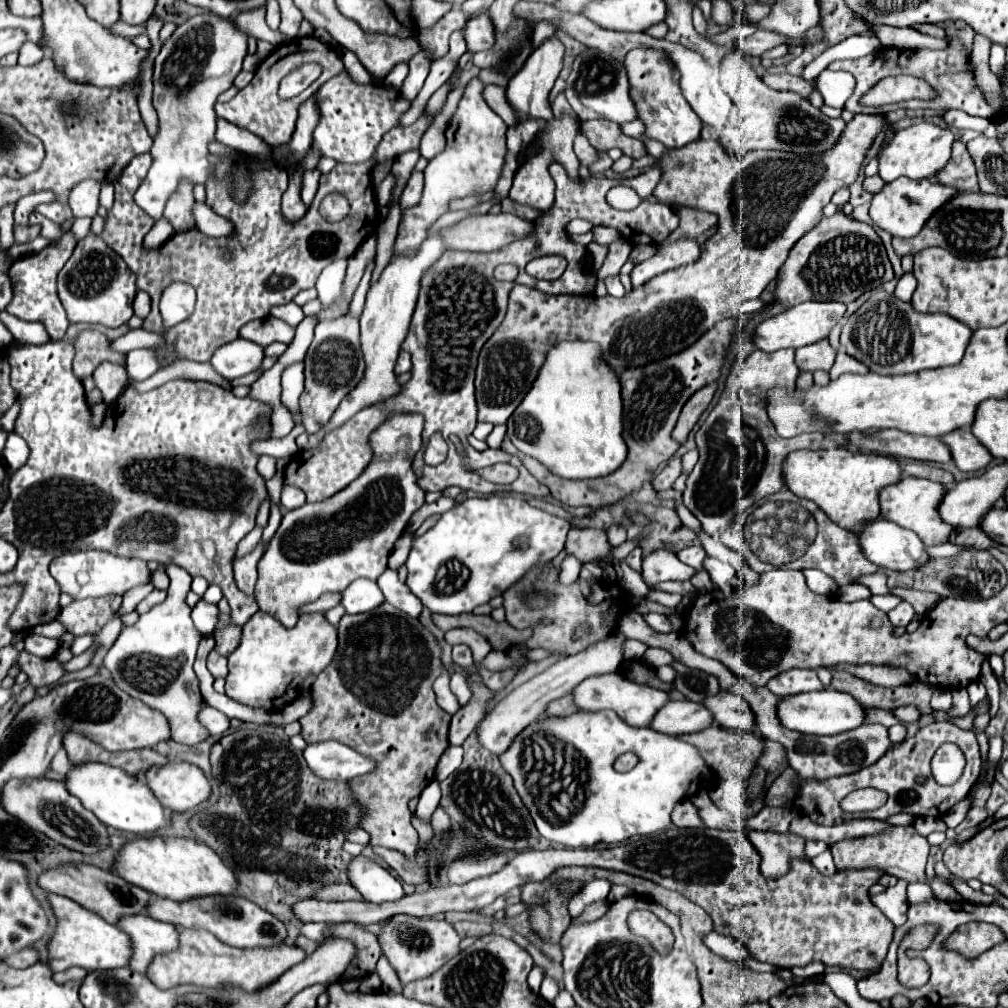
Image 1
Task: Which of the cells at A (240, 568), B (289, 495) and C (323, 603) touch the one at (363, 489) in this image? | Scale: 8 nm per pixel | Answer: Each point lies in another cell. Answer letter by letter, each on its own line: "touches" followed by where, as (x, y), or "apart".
A: touches (256, 570)
B: touches (296, 507)
C: touches (319, 597)

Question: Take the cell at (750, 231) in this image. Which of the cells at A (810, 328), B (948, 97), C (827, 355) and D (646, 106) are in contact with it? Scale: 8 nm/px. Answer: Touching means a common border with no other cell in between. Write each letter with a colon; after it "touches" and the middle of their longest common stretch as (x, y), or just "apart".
A: apart
B: touches (868, 113)
C: apart
D: touches (683, 145)

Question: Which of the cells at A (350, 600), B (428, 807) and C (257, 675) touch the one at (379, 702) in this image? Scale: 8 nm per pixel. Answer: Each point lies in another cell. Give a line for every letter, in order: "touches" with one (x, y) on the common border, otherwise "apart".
A: touches (366, 611)
B: touches (425, 786)
C: touches (334, 653)

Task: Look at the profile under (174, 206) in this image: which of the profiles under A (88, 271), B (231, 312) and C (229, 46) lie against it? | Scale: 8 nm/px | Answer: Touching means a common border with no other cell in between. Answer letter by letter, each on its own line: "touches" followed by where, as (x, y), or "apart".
A: apart
B: touches (185, 230)
C: touches (174, 192)

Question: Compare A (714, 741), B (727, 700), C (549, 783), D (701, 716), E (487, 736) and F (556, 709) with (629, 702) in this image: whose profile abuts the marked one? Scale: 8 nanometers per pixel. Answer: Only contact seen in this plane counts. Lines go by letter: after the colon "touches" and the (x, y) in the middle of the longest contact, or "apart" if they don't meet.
A: apart
B: apart
C: touches (617, 715)
D: touches (657, 712)
E: touches (593, 675)
F: touches (573, 701)

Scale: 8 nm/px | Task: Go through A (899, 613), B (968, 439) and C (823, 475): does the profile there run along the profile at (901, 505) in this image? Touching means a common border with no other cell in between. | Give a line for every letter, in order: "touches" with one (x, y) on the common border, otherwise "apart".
A: apart
B: apart
C: touches (881, 490)

